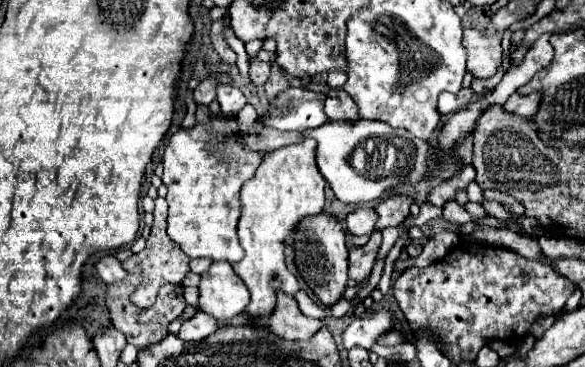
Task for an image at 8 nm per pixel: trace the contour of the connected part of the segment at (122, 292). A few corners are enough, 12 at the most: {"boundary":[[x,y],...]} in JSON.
{"boundary":[[141,275],[107,287],[113,325],[143,349],[161,341],[187,307],[183,285],[165,283],[157,301],[131,301]]}

